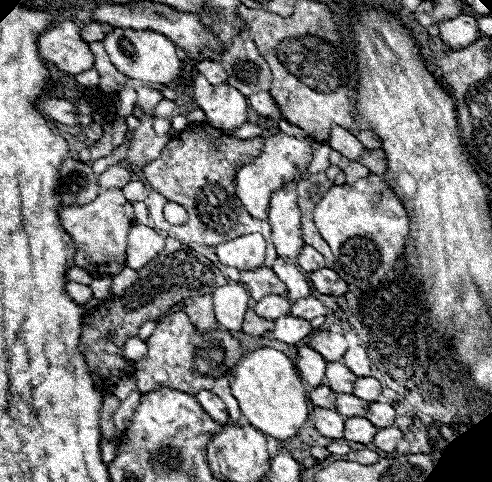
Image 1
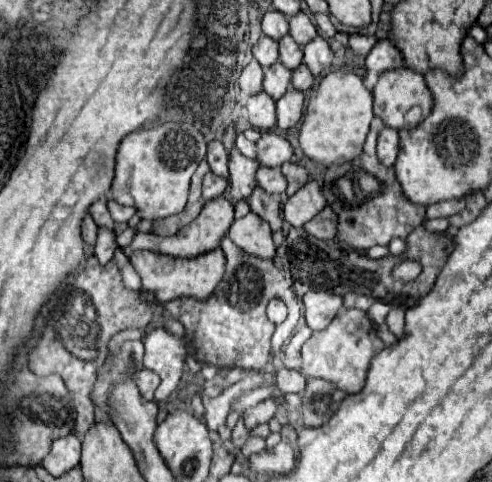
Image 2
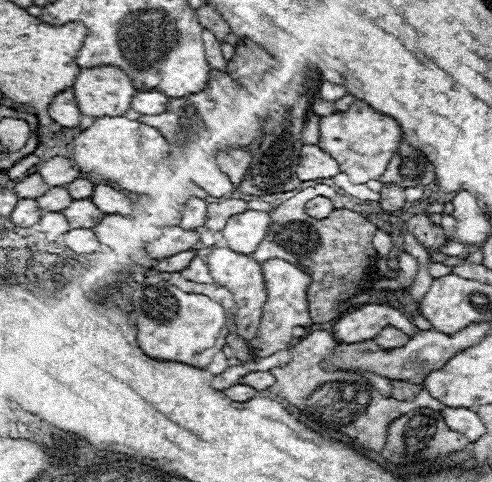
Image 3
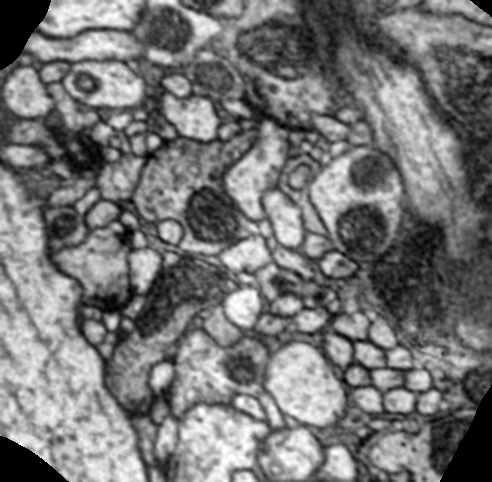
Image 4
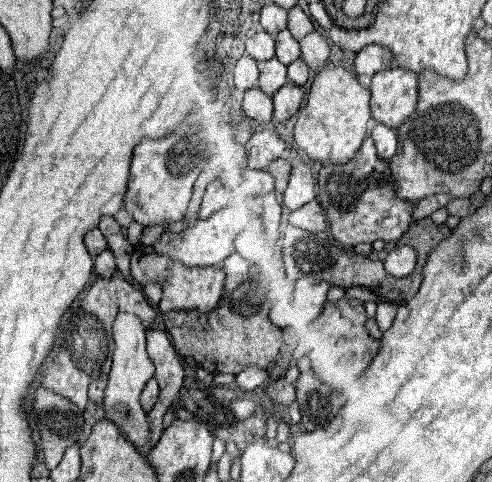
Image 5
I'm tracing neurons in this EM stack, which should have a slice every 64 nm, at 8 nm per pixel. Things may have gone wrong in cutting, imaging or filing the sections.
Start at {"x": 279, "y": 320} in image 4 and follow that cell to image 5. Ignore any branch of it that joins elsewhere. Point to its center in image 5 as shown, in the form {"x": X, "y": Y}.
{"x": 282, "y": 169}

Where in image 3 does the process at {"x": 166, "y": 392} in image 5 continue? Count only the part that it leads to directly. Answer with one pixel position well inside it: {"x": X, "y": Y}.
{"x": 364, "y": 322}

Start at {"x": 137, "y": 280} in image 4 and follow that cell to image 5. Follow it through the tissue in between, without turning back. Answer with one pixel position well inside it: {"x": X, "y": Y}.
{"x": 312, "y": 296}

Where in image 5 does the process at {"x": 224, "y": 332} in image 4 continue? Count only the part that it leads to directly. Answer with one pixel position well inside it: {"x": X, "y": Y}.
{"x": 311, "y": 218}

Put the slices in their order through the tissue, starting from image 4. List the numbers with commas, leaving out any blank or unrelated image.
4, 1, 2, 3, 5

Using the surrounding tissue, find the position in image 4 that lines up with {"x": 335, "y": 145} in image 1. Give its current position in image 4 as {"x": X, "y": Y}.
{"x": 311, "y": 127}

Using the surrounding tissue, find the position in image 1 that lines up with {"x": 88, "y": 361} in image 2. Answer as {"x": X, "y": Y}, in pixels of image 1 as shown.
{"x": 272, "y": 44}

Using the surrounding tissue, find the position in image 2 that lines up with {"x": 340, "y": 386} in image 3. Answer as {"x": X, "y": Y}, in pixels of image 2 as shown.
{"x": 97, "y": 333}

